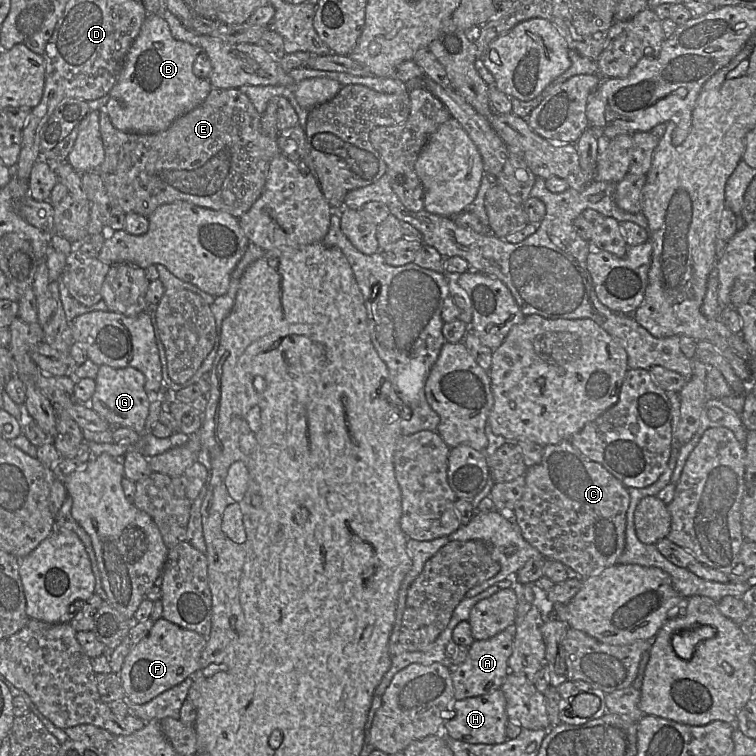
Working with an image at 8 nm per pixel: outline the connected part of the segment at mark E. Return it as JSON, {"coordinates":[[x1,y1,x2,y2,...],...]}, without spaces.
{"coordinates":[[212,87,199,106,177,118,168,129,156,133,120,131,113,126,105,108,98,111,105,158,97,172,108,195,109,209,117,207,125,214,136,213,148,217,163,204,186,201,240,218,260,197,270,162,281,153,277,139,264,134,261,114,239,89]]}

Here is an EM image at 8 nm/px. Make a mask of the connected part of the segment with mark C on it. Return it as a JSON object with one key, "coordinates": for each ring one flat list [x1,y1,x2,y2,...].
{"coordinates":[[570,440,544,446,541,461,529,467,524,477,525,490,514,507,515,522,523,538,544,558,561,562,582,579,617,563,625,547,626,511,629,506,629,494,621,481,599,463,585,457]]}

